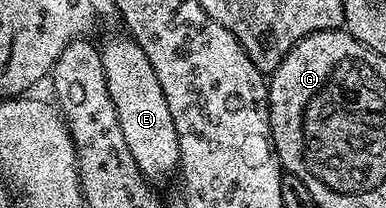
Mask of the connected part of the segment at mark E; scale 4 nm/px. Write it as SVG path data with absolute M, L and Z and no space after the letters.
M131 36L123 37L108 38L104 46L99 47L108 95L114 100L126 148L130 148L130 156L134 156L144 177L149 180L164 178L180 164L180 141L170 116L170 104L166 104L162 84L158 84L154 64L150 64L146 52L142 52Z

